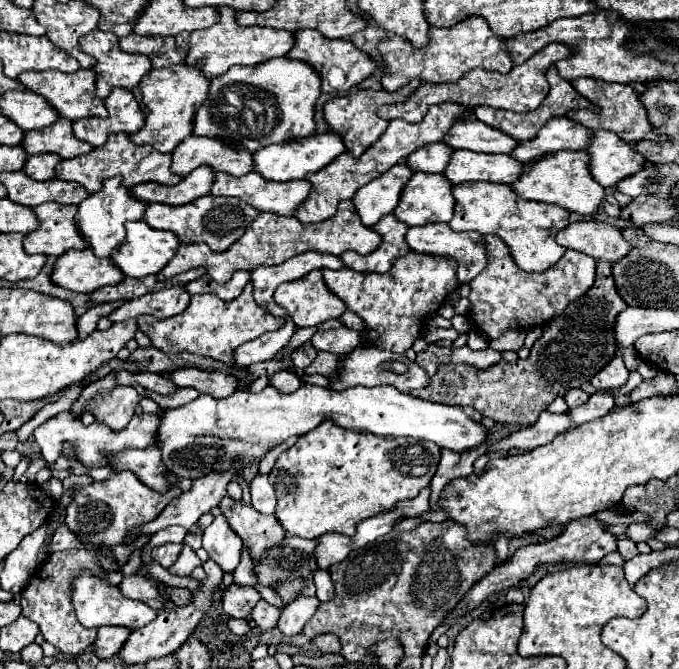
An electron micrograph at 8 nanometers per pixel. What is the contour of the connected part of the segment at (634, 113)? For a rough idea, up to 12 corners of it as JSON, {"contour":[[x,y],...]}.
{"contour":[[594,78],[572,86],[600,106],[566,116],[626,142],[658,140],[632,86]]}

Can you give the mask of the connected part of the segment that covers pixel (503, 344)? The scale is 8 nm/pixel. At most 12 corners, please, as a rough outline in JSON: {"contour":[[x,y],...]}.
{"contour":[[510,330],[496,340],[490,348],[518,352],[524,346],[524,330]]}

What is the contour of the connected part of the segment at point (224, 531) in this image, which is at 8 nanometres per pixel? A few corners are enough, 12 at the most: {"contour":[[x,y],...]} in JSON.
{"contour":[[224,516],[204,530],[202,548],[222,572],[240,564],[242,540]]}

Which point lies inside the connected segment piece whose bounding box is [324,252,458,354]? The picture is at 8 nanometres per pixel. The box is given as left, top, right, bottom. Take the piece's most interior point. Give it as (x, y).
(393, 306)

